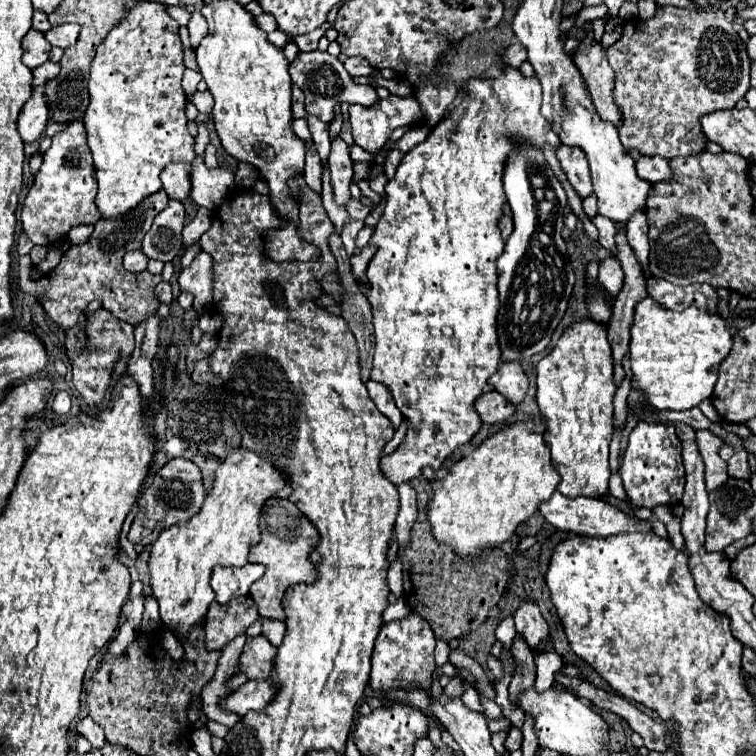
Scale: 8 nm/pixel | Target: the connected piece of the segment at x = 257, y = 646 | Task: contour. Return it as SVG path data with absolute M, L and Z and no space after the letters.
M254 637L238 659L238 673L244 673L248 679L268 679L274 655L276 647L266 637Z

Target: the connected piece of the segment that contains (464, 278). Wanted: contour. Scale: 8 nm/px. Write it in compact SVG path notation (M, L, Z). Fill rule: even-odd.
M510 65L502 67L502 73L498 77L470 77L464 83L466 89L466 97L462 99L462 103L450 111L448 117L444 117L436 127L432 127L430 135L426 137L426 141L422 141L420 145L412 147L396 175L388 181L386 185L386 207L384 207L384 215L380 217L374 235L370 239L370 245L378 247L370 265L368 265L368 281L372 285L372 289L368 291L368 301L372 305L372 323L374 323L374 335L376 335L376 353L374 353L374 367L372 367L372 379L376 381L384 381L384 385L388 385L388 389L392 389L392 395L396 399L398 409L404 413L404 417L410 421L406 439L400 443L400 447L392 453L382 457L380 461L380 471L384 473L384 477L388 481L392 481L394 485L400 485L404 481L412 481L416 477L420 477L422 467L432 467L438 469L442 465L442 461L460 445L468 443L472 439L472 435L480 429L480 417L474 411L474 401L488 393L492 387L488 385L488 377L492 373L496 373L498 365L500 365L500 347L498 347L498 335L496 335L496 315L498 315L500 302L497 287L497 266L496 261L498 255L504 251L504 241L500 237L500 219L504 217L504 205L506 201L506 193L504 193L504 167L506 161L510 157L512 151L516 151L522 145L530 145L530 147L538 147L544 149L546 145L550 145L552 149L560 147L560 139L556 137L556 131L552 127L552 123L540 115L540 99L542 99L542 85L540 81L532 75L532 77L524 77L520 69L514 69Z

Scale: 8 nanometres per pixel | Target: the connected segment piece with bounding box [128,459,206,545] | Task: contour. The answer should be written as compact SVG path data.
M186 459L168 461L162 469L156 471L154 481L144 491L144 495L140 495L138 499L140 509L128 531L128 541L134 545L136 543L150 545L152 541L156 541L162 529L168 529L182 521L190 521L200 511L204 499L206 499L206 489L202 483L200 469L192 461L186 461Z

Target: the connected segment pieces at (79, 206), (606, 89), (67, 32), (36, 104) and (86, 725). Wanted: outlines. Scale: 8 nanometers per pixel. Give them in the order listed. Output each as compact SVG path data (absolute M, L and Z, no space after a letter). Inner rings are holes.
M72 121L68 129L52 137L52 147L44 153L44 163L34 177L22 207L22 227L34 245L56 245L78 225L94 225L100 219L96 213L96 177L92 173L92 153L86 143L84 123Z
M590 45L584 53L574 57L574 65L578 67L586 91L592 99L592 105L600 119L610 121L616 129L622 127L622 113L620 107L614 103L614 71L606 61L606 53L600 45Z
M66 23L60 27L52 27L50 31L46 31L46 39L50 41L50 45L58 45L58 47L70 47L76 37L78 37L80 27L76 23Z
M40 89L32 93L18 117L18 133L26 143L38 141L48 127L48 107Z
M90 717L80 719L80 721L76 723L76 729L78 729L80 735L84 735L84 737L92 743L92 747L100 747L100 745L106 743L106 739L104 739L104 731L102 731Z

